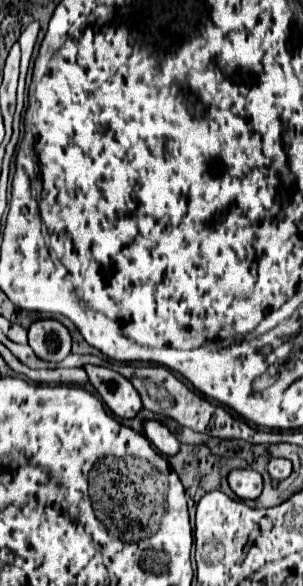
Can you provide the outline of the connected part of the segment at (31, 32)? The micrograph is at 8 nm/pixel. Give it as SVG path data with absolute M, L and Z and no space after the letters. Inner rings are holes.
M30 24L30 26L22 32L22 36L18 38L18 44L20 44L20 48L22 48L22 64L20 64L20 76L22 76L22 78L26 76L26 70L28 70L28 64L30 64L30 56L32 56L34 44L36 44L38 30L40 30L38 24Z

